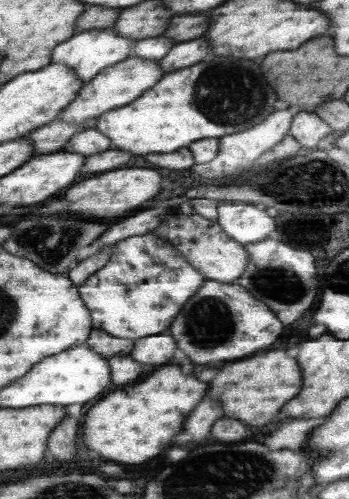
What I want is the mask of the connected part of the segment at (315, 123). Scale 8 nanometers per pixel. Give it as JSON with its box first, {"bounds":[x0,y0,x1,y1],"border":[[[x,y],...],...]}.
{"bounds":[290,111,333,149],"border":[[[309,111],[297,112],[290,127],[290,134],[309,149],[315,149],[319,141],[332,132],[333,128],[325,120]]]}

